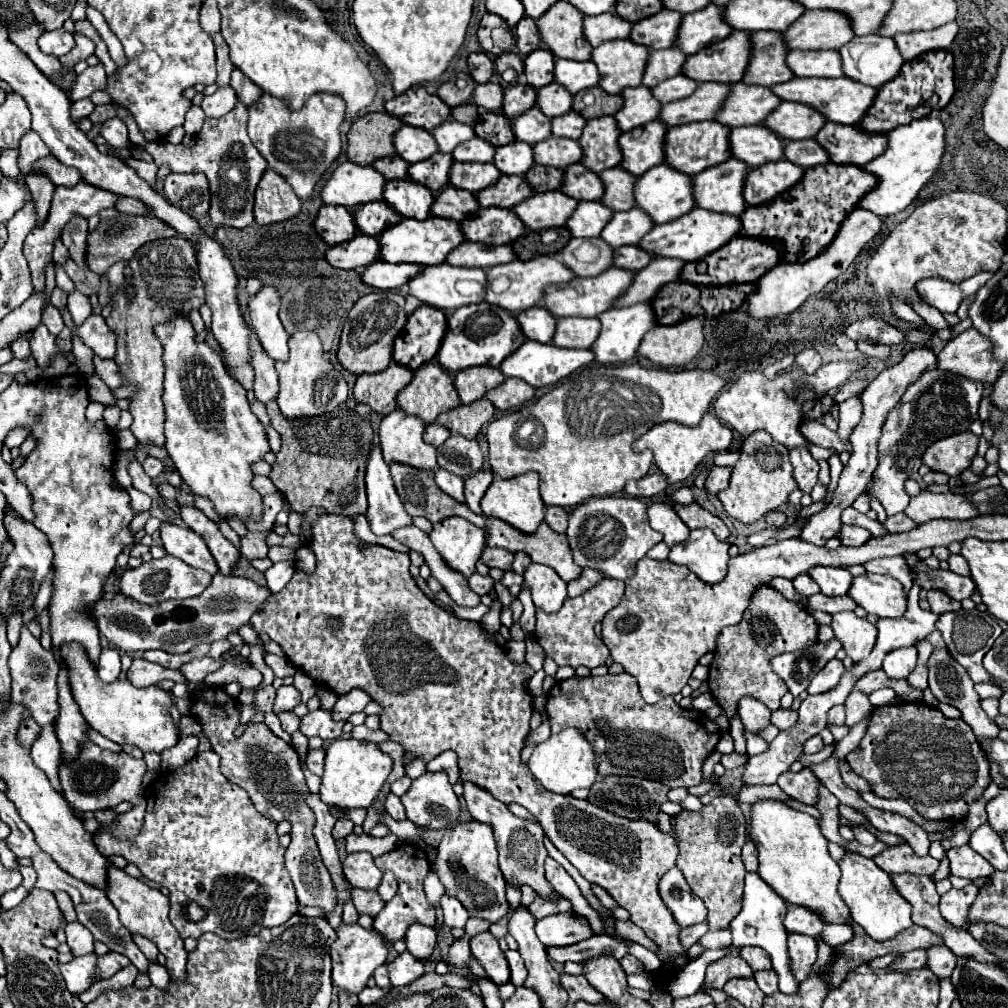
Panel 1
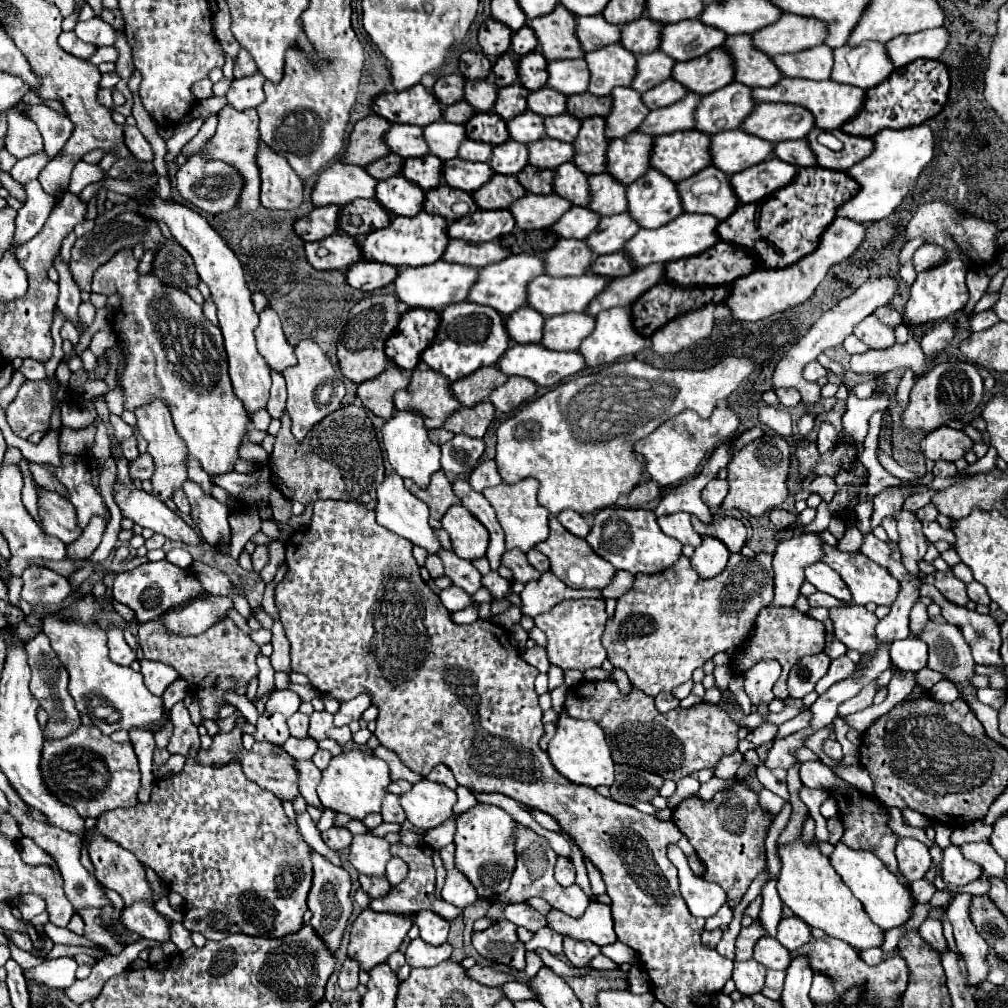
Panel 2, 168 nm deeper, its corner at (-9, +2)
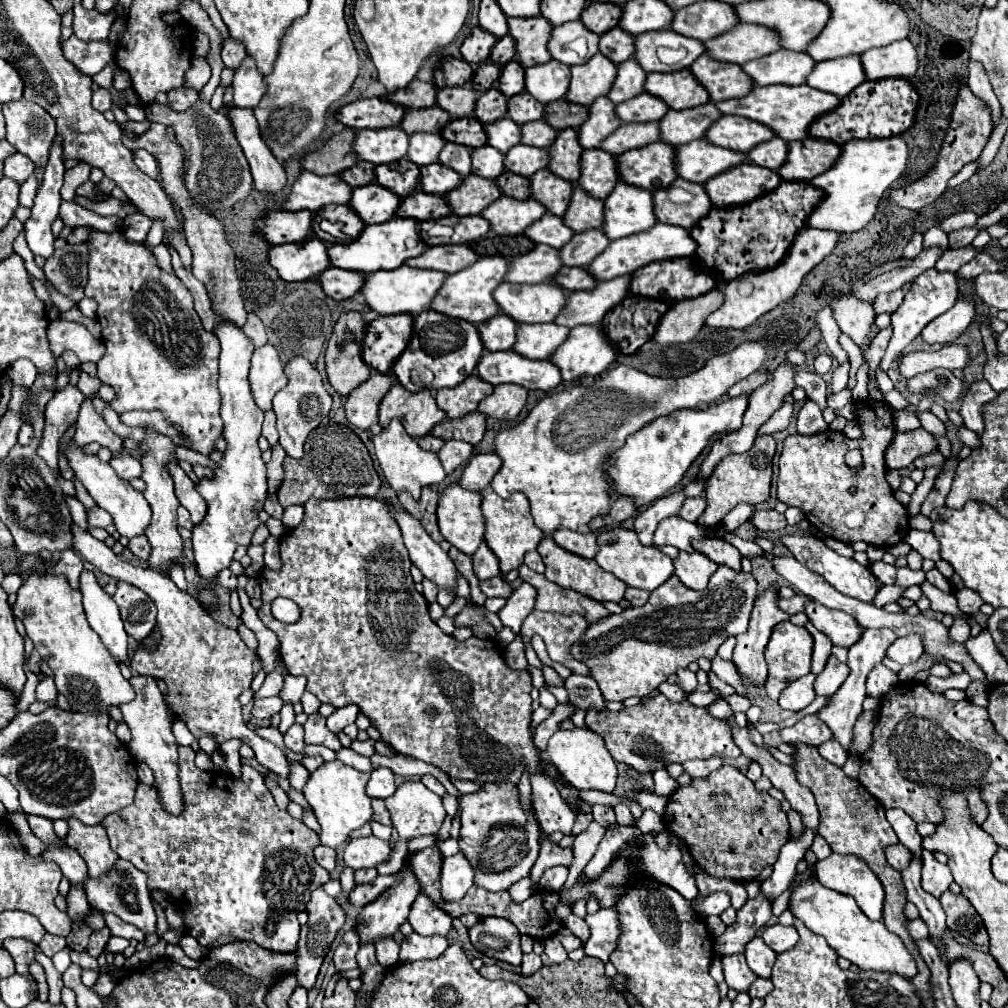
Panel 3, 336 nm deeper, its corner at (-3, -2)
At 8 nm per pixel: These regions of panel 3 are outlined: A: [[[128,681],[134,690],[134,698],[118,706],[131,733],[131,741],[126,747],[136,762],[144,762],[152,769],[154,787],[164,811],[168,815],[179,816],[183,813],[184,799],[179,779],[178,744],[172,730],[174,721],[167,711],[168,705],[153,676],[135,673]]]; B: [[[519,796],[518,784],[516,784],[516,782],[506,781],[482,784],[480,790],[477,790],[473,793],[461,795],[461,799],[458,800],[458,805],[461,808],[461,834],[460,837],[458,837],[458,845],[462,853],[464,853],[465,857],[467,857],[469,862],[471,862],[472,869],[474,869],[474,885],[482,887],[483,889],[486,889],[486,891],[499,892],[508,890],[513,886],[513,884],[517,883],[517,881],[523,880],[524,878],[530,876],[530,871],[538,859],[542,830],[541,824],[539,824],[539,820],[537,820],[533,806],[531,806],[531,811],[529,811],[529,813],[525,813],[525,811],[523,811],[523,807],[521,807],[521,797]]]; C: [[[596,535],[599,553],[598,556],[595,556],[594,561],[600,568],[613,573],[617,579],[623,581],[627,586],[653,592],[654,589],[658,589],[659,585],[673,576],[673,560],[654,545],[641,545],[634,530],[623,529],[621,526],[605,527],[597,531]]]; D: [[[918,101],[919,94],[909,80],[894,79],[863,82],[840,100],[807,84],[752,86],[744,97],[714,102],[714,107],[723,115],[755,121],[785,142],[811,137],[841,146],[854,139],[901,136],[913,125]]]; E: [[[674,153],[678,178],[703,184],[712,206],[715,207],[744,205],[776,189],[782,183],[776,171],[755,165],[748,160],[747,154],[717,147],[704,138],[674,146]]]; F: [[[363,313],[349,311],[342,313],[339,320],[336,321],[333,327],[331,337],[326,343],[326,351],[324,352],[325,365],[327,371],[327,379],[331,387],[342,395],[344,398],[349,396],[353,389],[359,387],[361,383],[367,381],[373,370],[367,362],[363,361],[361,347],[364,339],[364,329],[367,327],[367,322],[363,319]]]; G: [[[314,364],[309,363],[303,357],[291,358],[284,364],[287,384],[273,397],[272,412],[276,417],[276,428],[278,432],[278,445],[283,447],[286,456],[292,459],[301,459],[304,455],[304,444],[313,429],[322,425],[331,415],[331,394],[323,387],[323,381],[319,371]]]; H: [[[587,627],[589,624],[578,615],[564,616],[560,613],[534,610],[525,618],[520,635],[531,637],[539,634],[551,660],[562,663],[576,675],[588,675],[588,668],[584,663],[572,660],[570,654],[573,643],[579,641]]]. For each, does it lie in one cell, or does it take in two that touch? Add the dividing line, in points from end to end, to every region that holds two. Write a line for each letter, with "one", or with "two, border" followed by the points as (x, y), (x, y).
A: one
B: one
C: one
D: two, border (840, 100), (832, 109), (818, 116), (809, 125), (810, 136)
E: two, border (747, 160), (730, 166), (723, 172), (718, 172), (703, 184)
F: one
G: one
H: one

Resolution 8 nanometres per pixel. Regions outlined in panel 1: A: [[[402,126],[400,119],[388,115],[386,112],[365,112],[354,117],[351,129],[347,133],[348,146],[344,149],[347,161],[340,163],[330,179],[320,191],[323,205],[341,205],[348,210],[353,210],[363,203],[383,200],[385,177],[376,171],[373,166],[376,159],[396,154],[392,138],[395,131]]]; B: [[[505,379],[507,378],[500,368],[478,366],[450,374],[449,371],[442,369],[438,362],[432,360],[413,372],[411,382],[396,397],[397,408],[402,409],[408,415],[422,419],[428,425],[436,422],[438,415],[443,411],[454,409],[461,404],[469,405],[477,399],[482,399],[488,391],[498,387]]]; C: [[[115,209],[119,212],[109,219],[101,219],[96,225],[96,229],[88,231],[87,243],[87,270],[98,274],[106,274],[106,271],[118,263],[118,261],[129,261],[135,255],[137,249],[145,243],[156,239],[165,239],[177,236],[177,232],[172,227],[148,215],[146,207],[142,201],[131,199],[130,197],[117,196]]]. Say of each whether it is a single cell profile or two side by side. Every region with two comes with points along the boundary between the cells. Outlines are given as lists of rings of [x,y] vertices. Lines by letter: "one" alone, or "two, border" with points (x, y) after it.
A: two, border (347, 161), (350, 160), (362, 165), (372, 164)
B: two, border (453, 374), (453, 387), (461, 403)
C: two, border (119, 212), (138, 215), (146, 214)

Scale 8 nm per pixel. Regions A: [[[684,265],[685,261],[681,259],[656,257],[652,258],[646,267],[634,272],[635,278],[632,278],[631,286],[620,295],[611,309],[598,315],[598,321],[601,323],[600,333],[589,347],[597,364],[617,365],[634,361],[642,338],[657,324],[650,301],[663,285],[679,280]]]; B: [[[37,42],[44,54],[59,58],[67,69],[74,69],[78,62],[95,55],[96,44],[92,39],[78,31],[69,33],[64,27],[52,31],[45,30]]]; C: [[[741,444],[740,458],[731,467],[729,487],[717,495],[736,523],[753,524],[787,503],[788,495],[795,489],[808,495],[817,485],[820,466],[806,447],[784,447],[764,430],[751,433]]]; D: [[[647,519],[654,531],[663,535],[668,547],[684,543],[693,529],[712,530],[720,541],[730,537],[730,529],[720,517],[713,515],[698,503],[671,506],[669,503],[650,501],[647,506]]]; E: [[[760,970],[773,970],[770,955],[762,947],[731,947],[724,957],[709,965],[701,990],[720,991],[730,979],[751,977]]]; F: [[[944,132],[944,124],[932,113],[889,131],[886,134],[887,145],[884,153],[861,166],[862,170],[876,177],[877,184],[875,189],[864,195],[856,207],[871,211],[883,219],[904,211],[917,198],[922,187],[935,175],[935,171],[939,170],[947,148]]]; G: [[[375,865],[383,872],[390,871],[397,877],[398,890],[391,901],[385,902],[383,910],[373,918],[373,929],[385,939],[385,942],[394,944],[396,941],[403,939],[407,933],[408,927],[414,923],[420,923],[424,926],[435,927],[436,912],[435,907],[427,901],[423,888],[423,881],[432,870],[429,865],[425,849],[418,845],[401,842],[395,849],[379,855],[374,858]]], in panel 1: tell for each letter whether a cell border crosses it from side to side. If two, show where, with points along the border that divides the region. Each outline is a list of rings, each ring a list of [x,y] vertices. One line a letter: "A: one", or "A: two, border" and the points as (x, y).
A: two, border (649, 302), (635, 302), (621, 307), (614, 305)
B: two, border (73, 33), (74, 45), (59, 58)
C: two, border (788, 448), (792, 475), (798, 488)
D: two, border (673, 506), (672, 508), (677, 516), (691, 529)
E: two, border (740, 947), (741, 958), (753, 972)
F: one
G: one

